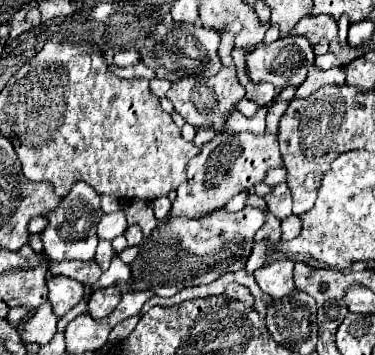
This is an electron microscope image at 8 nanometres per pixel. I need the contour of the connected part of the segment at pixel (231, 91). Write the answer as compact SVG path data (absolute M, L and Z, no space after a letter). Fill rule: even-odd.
M231 25L231 29L225 29L221 33L221 45L219 45L219 57L223 61L223 69L217 77L211 77L207 81L203 79L183 79L171 85L167 99L175 105L175 111L193 127L211 127L215 133L225 133L227 119L233 111L237 111L237 103L245 97L245 87L235 77L235 67L231 63L231 49L233 49L233 37L237 33L237 27Z

